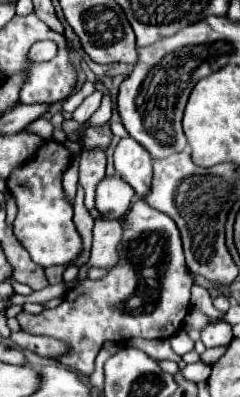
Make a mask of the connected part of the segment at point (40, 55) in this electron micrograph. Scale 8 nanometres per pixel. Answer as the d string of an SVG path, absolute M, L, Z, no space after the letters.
M42 40L42 42L36 42L32 48L30 48L30 58L34 62L46 62L52 60L56 56L56 44L54 42L48 42L48 40Z

